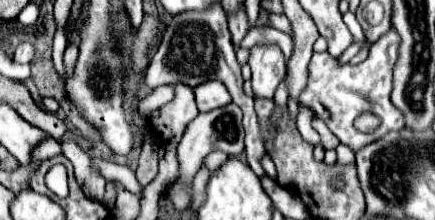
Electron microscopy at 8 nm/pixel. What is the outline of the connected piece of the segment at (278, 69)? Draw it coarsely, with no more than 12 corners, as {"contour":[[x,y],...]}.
{"contour":[[277,44],[251,48],[257,98],[273,98],[285,74]]}

